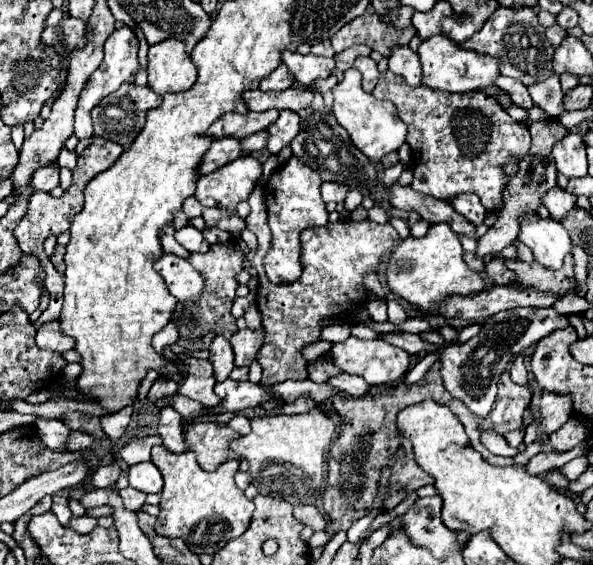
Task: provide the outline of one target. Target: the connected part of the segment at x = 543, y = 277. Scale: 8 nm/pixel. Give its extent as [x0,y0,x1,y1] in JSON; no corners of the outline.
[507,256,575,292]

